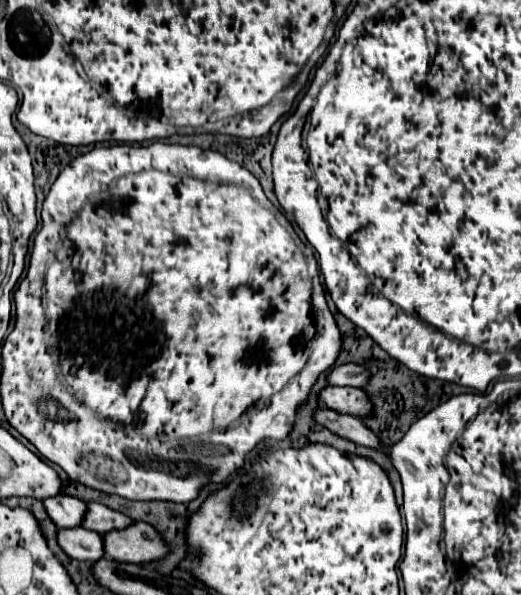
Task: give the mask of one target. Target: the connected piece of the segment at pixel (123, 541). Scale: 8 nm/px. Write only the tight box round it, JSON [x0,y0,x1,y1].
[103,521,169,563]

